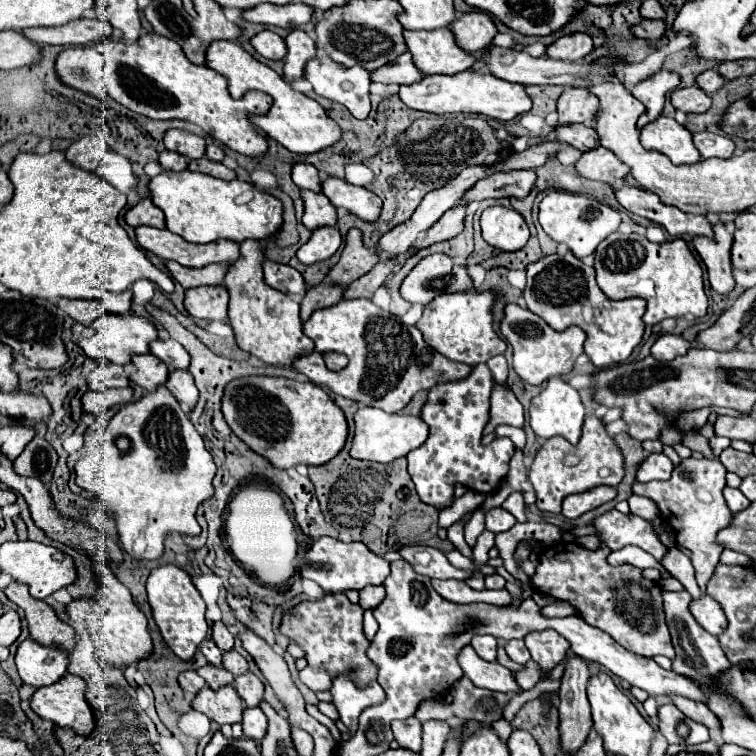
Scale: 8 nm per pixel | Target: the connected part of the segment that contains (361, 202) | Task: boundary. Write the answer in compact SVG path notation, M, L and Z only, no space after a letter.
M328 177L322 181L322 193L332 201L334 207L344 207L368 223L374 223L382 211L382 203L372 191L350 185L344 179Z

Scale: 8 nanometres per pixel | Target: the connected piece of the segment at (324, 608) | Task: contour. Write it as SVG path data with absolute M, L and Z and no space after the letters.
M326 593L318 601L302 601L296 607L286 609L282 615L280 633L300 645L310 667L324 669L332 679L336 679L336 675L348 675L356 687L366 687L366 683L376 681L378 667L366 655L370 639L362 629L362 613L364 609L358 603L352 603L344 593Z

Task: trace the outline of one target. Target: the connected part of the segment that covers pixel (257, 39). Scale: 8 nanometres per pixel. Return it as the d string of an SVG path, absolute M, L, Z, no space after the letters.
M262 31L262 33L258 33L258 35L254 35L252 39L250 39L250 43L256 47L256 51L262 55L262 57L266 57L266 59L284 59L284 55L286 55L286 43L284 43L284 39L280 37L280 35L276 35L276 33L272 33L272 31Z

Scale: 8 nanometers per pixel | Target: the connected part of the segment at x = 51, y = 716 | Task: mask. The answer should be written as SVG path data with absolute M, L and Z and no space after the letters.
M66 673L60 681L36 689L30 699L32 711L58 727L70 727L78 735L90 735L96 721L94 711L84 697L84 691L84 679Z

